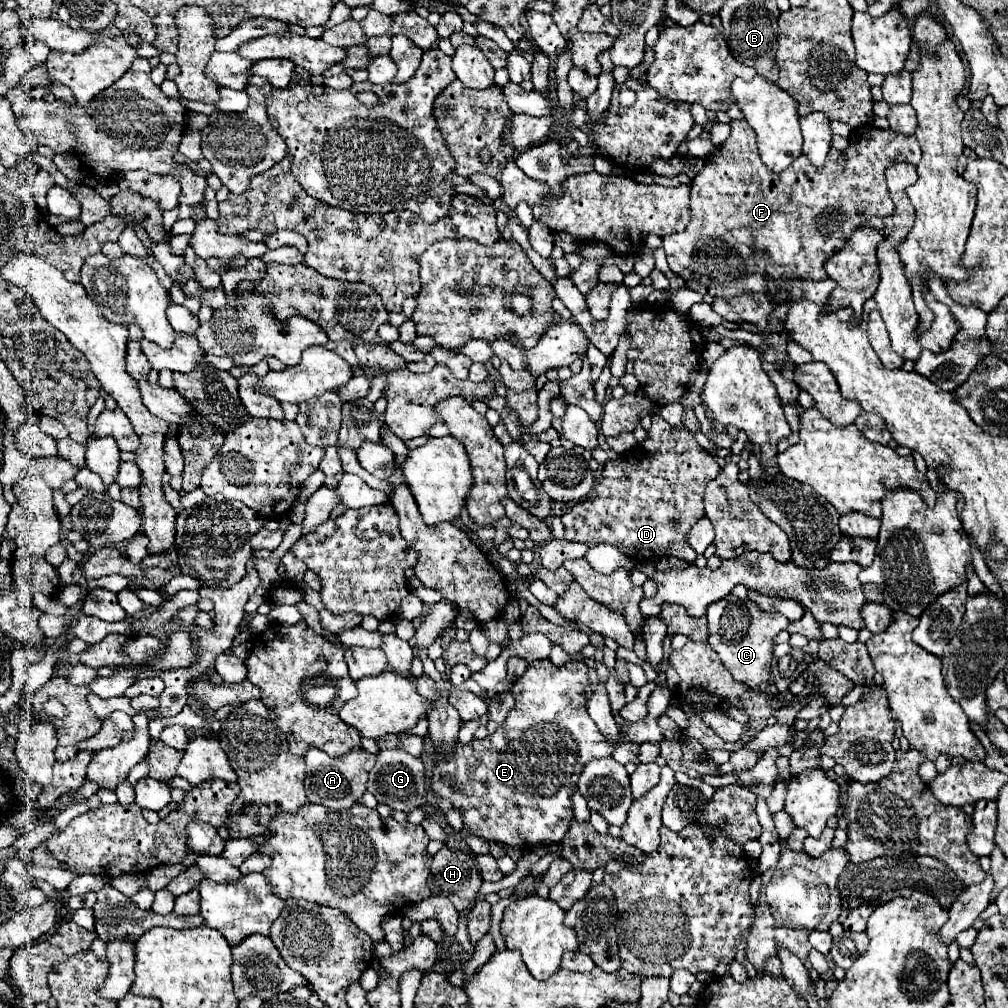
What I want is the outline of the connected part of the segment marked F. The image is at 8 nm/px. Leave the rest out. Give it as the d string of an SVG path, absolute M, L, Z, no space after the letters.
M740 119L740 121L730 121L732 123L732 133L730 137L720 145L716 147L708 157L706 157L706 163L702 167L702 171L694 177L692 185L690 185L690 211L692 211L692 219L688 223L688 227L682 231L682 233L674 233L674 235L668 235L664 237L664 251L666 251L666 259L668 259L668 265L670 269L680 275L684 279L684 283L696 291L700 291L702 295L712 295L712 297L732 297L732 295L740 295L744 291L762 291L766 293L766 281L764 281L764 275L770 275L774 279L782 279L782 277L810 277L810 279L824 279L828 277L826 271L824 271L824 263L826 259L830 259L836 251L840 251L844 247L844 243L850 239L850 235L862 227L868 219L872 217L888 217L894 213L894 203L888 195L888 189L886 189L886 179L884 179L884 171L886 167L892 163L892 161L908 161L912 165L918 165L920 161L920 147L918 147L918 141L916 137L906 137L906 135L900 135L892 129L878 129L870 123L866 125L860 125L856 129L852 129L852 139L850 139L850 145L846 149L846 165L844 169L840 169L836 165L834 159L830 159L822 169L816 169L812 167L810 159L806 155L800 155L800 159L796 159L788 169L784 169L782 173L772 173L768 171L768 167L764 167L760 155L758 155L758 149L756 149L756 133L748 127L746 119Z

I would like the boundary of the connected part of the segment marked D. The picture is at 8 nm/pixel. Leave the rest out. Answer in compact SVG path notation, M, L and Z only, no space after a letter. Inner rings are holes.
M654 415L652 427L656 427L656 439L648 437L644 443L638 443L624 457L620 457L616 461L608 461L604 465L602 481L598 481L598 485L594 489L594 495L590 495L588 499L584 499L564 511L562 523L566 525L566 539L584 543L588 547L600 545L600 543L616 545L622 553L626 553L634 561L676 555L676 557L686 559L688 563L694 563L696 553L688 545L686 535L692 529L692 525L704 515L704 503L702 503L704 487L708 481L712 481L720 473L718 455L706 453L698 445L692 431L688 431L684 427L674 429L660 415ZM672 519L676 519L680 523L678 531L672 531L668 527L668 521L672 521Z

